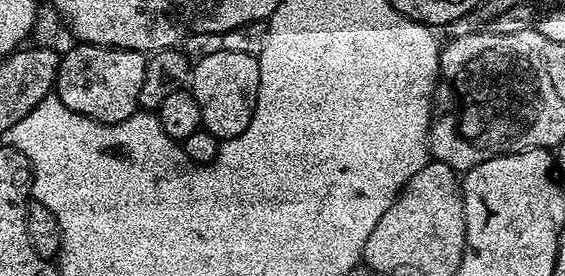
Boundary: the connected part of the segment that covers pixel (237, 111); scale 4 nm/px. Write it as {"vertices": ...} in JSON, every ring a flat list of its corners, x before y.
{"vertices":[[215,49,200,63,196,62,191,69,189,90,197,105,201,105,202,130,213,133,221,141,245,133,249,121,253,121,260,81,259,60,249,53]]}

